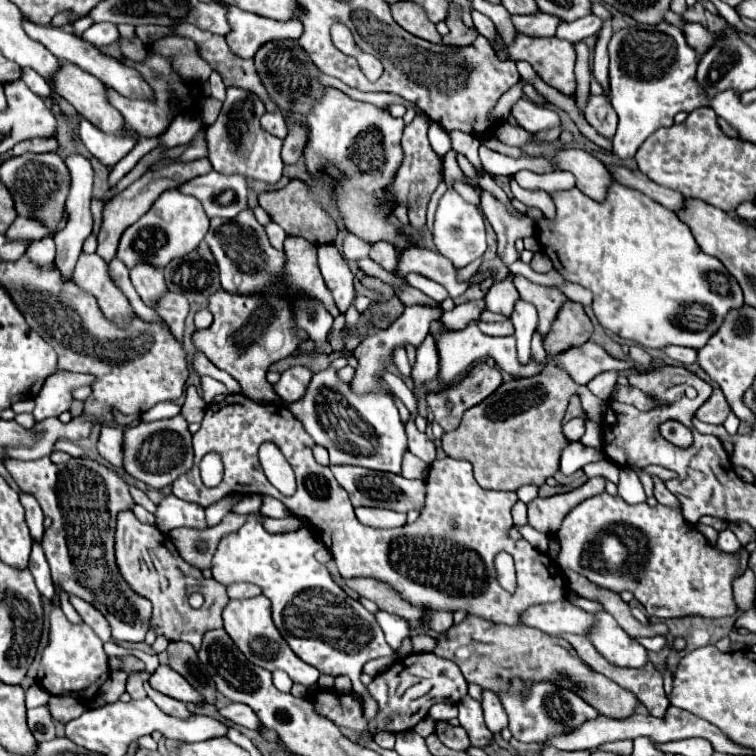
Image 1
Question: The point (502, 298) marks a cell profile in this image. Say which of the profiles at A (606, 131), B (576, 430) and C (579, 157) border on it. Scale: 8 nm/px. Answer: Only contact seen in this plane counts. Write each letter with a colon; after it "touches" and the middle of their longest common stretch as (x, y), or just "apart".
A: apart
B: apart
C: apart

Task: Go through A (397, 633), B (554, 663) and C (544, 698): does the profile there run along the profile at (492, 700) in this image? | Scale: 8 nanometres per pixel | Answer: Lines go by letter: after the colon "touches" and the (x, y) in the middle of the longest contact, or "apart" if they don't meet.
A: apart
B: touches (491, 690)
C: touches (504, 709)

